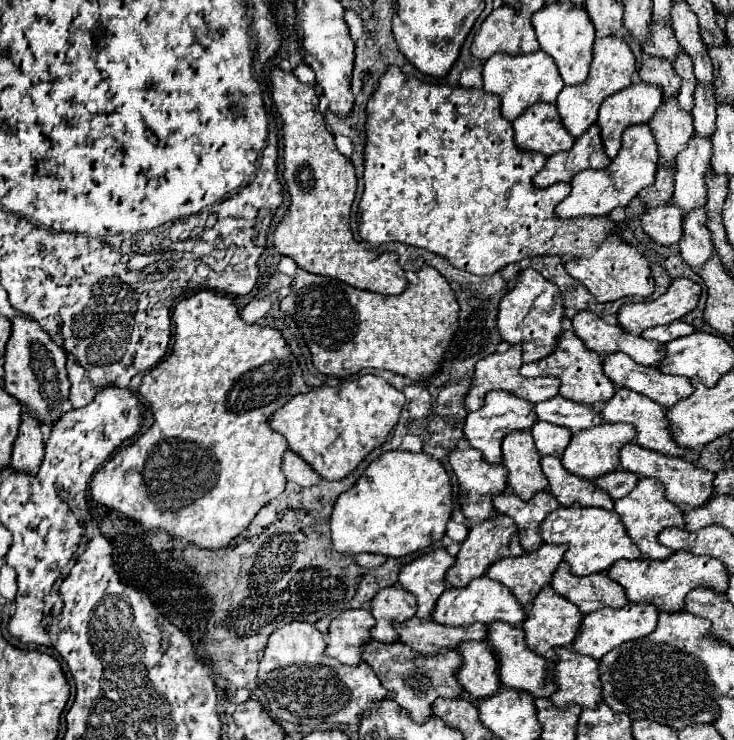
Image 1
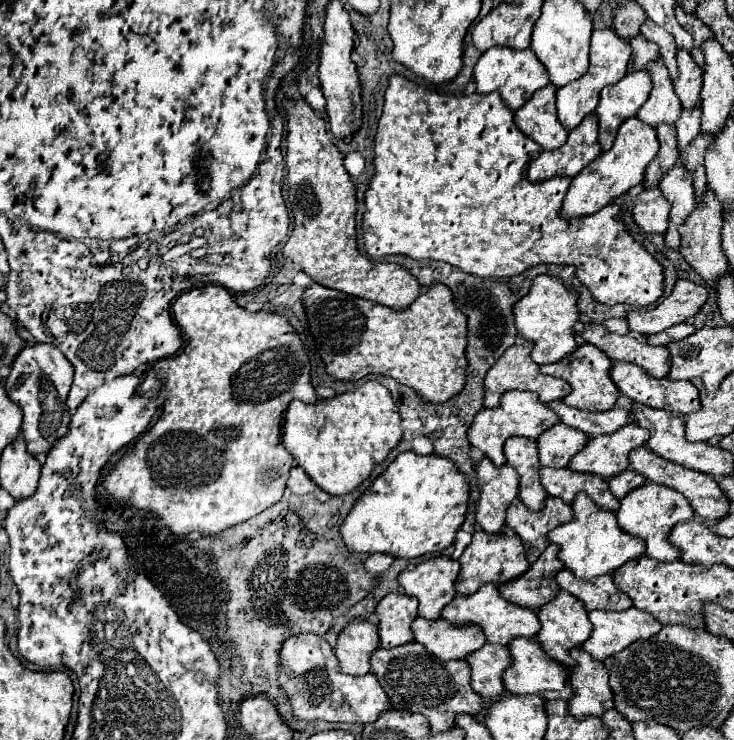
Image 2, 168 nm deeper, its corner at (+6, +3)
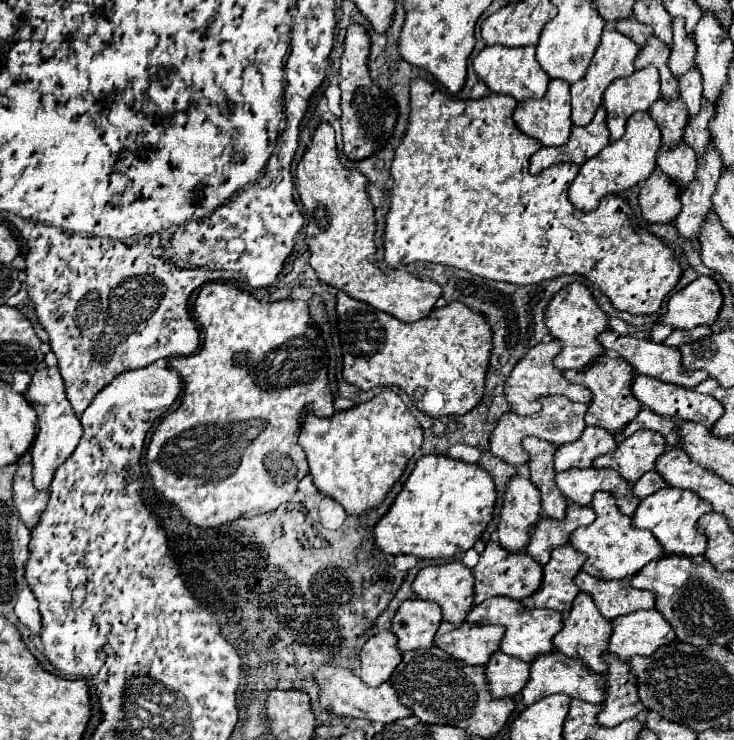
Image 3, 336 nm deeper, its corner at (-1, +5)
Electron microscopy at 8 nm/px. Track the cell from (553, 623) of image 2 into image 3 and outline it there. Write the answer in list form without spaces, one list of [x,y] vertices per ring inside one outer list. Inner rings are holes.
[[[579,593],[573,601],[571,611],[563,619],[561,631],[553,637],[553,645],[555,645],[557,651],[561,651],[561,653],[565,653],[573,659],[583,661],[589,669],[593,669],[597,673],[603,673],[603,671],[607,671],[607,667],[605,667],[605,663],[601,661],[599,655],[607,651],[609,637],[611,637],[611,623],[599,613],[599,609],[595,607],[593,599],[587,593]]]

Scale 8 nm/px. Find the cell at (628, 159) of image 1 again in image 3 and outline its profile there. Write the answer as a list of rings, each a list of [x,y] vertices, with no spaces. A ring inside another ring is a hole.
[[[649,113],[631,115],[625,135],[619,141],[609,143],[599,155],[591,157],[585,165],[581,165],[579,175],[575,177],[575,181],[569,187],[569,201],[579,211],[595,211],[599,207],[599,201],[605,195],[621,193],[621,191],[637,185],[639,181],[647,179],[653,173],[653,169],[657,167],[655,159],[657,159],[659,147],[661,147],[661,131],[659,131],[657,123],[651,119],[651,115]]]

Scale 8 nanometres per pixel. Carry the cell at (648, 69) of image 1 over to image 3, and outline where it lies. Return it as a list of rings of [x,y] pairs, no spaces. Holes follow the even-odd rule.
[[[635,19],[619,21],[619,23],[615,25],[615,29],[617,29],[617,31],[621,31],[623,35],[627,35],[629,39],[633,39],[641,49],[645,47],[647,39],[653,35],[651,27],[647,27],[647,25],[643,25],[643,23],[639,23],[639,21],[635,21]]]

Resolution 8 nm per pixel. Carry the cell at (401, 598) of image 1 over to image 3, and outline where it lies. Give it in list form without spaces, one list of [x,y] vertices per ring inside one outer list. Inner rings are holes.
[[[407,599],[399,605],[391,631],[397,635],[397,649],[411,651],[433,645],[433,635],[439,629],[441,611],[433,601]]]

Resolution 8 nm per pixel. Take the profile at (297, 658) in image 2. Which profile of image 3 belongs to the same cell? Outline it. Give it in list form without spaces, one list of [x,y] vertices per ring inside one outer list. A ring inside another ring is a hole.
[[[323,663],[315,673],[313,679],[319,687],[319,703],[321,709],[333,713],[333,715],[351,715],[351,717],[363,717],[369,721],[377,723],[391,723],[395,719],[403,719],[411,715],[411,709],[403,707],[397,701],[395,689],[389,683],[381,683],[377,687],[367,687],[363,681],[349,669],[333,665],[333,663]]]

